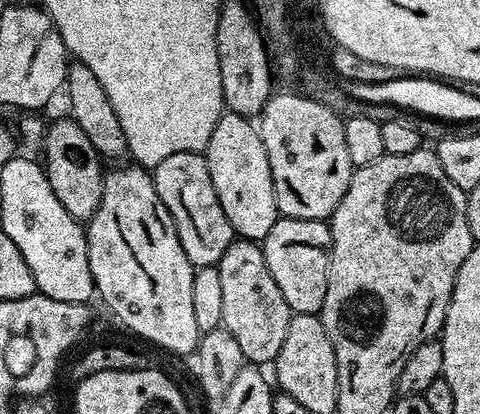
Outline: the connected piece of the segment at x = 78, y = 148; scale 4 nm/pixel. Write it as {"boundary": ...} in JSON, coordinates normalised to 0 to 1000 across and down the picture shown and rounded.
{"boundary":[[[144,285],[121,290],[113,302],[98,307],[92,319],[96,348],[96,386],[92,403],[96,428],[108,449],[108,469],[150,527],[167,536],[185,536],[200,517],[213,476],[213,430],[217,423],[217,389],[204,367],[183,343],[183,324],[158,304],[158,295]]]}

